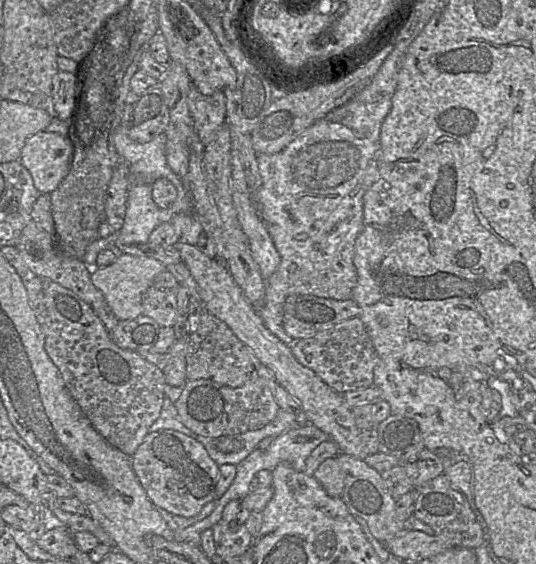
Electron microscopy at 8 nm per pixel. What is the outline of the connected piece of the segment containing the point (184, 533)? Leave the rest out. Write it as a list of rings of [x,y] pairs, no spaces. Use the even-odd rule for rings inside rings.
[[[299,421],[298,425],[290,431],[278,436],[266,449],[256,448],[249,456],[247,456],[239,465],[236,466],[236,476],[227,492],[217,501],[215,509],[204,520],[183,530],[177,530],[175,540],[181,542],[192,542],[199,545],[200,536],[203,531],[212,529],[214,525],[221,521],[225,507],[232,500],[242,500],[246,495],[251,493],[250,483],[253,477],[260,470],[273,471],[279,463],[286,462],[298,471],[303,472],[306,466],[306,460],[311,452],[323,441],[329,439],[329,436],[316,426]]]

